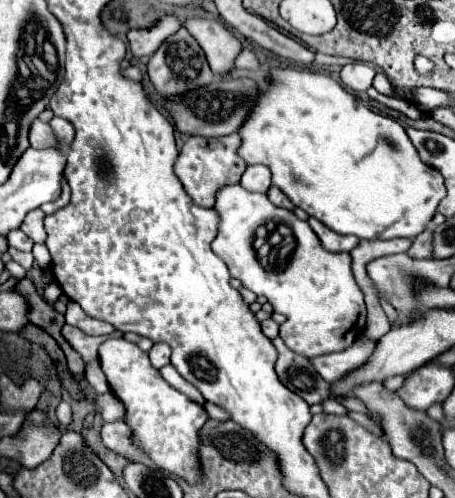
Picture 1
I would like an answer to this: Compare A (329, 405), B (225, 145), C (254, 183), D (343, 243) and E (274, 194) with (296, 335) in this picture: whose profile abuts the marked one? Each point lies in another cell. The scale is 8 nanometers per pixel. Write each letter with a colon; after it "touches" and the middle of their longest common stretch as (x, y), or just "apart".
A: apart
B: touches (219, 189)
C: touches (250, 190)
D: touches (320, 241)
E: touches (276, 204)

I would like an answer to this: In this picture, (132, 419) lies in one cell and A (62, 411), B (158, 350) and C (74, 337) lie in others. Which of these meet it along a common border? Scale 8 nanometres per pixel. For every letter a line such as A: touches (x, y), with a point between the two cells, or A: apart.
A: apart
B: touches (151, 363)
C: touches (106, 340)

